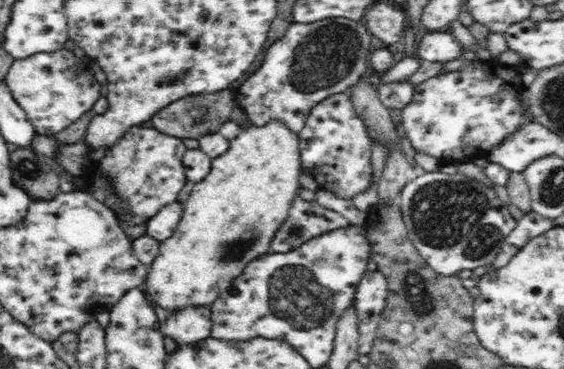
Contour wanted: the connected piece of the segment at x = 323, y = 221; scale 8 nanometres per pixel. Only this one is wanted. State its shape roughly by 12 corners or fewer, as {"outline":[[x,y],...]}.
{"outline":[[297,196],[269,253],[289,253],[309,239],[349,225],[316,199]]}

